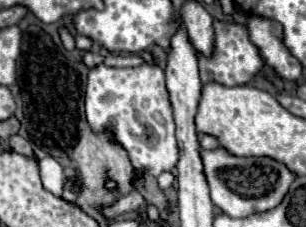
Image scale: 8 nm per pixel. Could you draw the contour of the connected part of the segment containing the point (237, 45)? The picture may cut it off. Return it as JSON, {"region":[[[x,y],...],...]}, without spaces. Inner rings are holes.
{"region":[[[215,21],[215,51],[211,57],[201,57],[199,55],[199,71],[201,71],[201,81],[217,81],[221,85],[245,85],[251,81],[251,77],[263,67],[263,59],[259,55],[259,49],[249,41],[247,27],[229,23],[229,21]]]}

